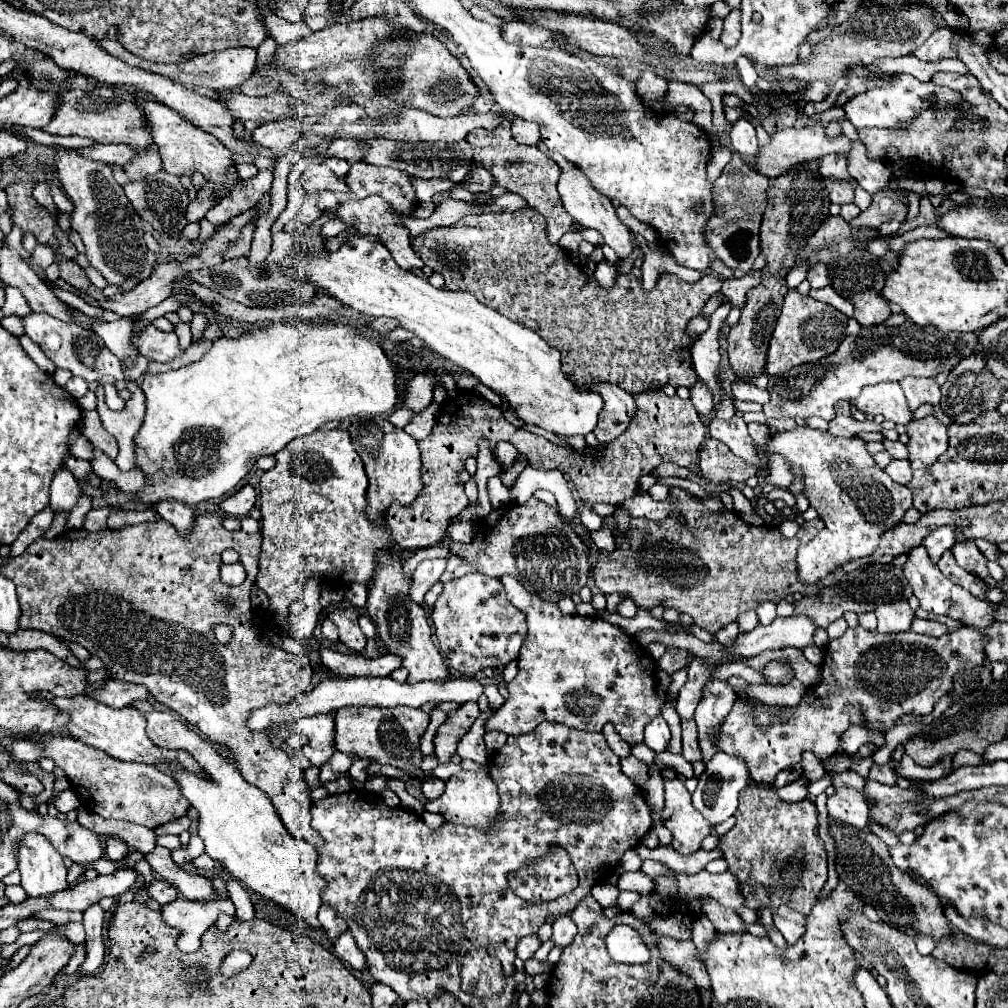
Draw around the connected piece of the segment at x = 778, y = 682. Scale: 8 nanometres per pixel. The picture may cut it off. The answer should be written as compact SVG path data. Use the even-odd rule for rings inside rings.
M768 662L760 674L764 676L766 684L770 686L784 686L784 684L790 684L792 680L792 668L788 664L782 664L782 662Z

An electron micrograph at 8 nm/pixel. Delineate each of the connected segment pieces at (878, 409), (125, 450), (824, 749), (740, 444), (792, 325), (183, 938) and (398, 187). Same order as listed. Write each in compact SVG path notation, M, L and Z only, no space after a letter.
M881 382L866 386L854 400L856 408L860 408L868 416L884 416L892 420L896 426L908 424L914 420L914 412L908 406L904 390L898 382Z
M126 378L126 390L130 392L130 400L126 402L124 410L114 412L104 404L104 392L102 388L96 388L96 412L100 414L102 426L114 434L118 438L118 456L116 456L116 464L120 470L132 470L134 468L134 444L132 438L138 432L140 424L142 424L142 416L144 416L144 392L140 388L142 378L132 380Z
M862 626L848 628L840 638L830 640L824 650L822 660L822 680L820 684L806 690L802 696L802 702L798 706L788 708L770 708L774 722L768 728L760 728L754 716L756 706L746 700L736 700L730 714L726 716L726 724L722 724L722 752L730 756L738 756L746 762L748 772L758 782L774 782L776 774L788 768L794 768L804 752L812 752L818 760L828 760L836 754L842 734L850 726L874 726L882 732L888 732L896 722L906 716L926 716L932 712L932 706L954 688L954 678L962 672L970 672L972 668L978 668L978 664L984 662L984 642L982 634L970 626L962 626L954 632L946 632L946 636L930 638L924 634L916 634L912 630L898 632L898 634L880 634L864 630Z
M712 418L710 420L710 436L722 440L736 456L740 456L750 466L756 466L756 468L764 466L756 454L754 440L750 438L746 422L742 418L728 420L728 422L720 420L720 418Z
M788 290L782 312L778 316L776 328L770 338L768 356L766 356L766 374L774 376L780 372L788 372L794 366L808 364L820 360L822 356L828 356L846 338L846 324L848 318L836 308L818 302L810 296L802 296L798 290Z
M176 898L160 910L162 920L182 932L178 938L178 948L182 948L182 952L196 952L200 946L200 936L218 920L222 912L234 916L234 904L230 900L206 902Z
M358 160L350 166L344 182L358 198L378 194L402 214L410 214L418 204L410 176L396 168L380 168Z

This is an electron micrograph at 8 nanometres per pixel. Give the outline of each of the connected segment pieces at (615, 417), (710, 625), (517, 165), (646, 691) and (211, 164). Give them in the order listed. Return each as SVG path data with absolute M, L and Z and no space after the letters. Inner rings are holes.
M592 382L586 384L584 388L598 392L604 400L604 408L598 416L598 426L594 428L594 436L598 438L600 444L608 444L620 436L630 424L636 412L634 398L622 388L608 382Z
M672 488L672 496L676 502L676 512L666 522L658 524L634 518L632 528L624 536L616 538L618 548L610 558L606 558L602 552L596 554L598 568L594 570L594 580L602 594L628 592L636 606L644 610L650 610L654 606L676 608L684 614L690 614L694 622L710 634L736 620L740 612L754 610L760 602L770 600L778 604L788 594L796 592L808 595L808 586L798 577L795 552L824 528L824 522L819 517L804 522L793 538L783 539L775 527L748 526L740 522L742 518L738 518L738 514L734 512L724 510L722 514L714 514L706 510L700 500L688 498L688 494L682 488ZM680 514L686 518L686 526L678 524Z
M502 120L502 124L494 130L476 128L468 136L468 142L474 146L474 162L488 168L494 176L494 186L504 186L510 192L516 192L524 196L530 202L530 208L538 210L548 220L548 240L556 244L566 232L574 230L574 220L570 214L562 208L562 200L558 196L556 184L560 176L558 164L542 154L536 146L522 146L512 140L510 134L510 122Z
M504 576L502 584L510 596L510 602L526 614L528 636L518 656L518 676L508 684L510 698L486 722L486 728L506 732L508 736L520 736L530 734L544 720L570 724L570 728L586 728L590 732L600 732L602 726L610 722L628 744L640 744L644 740L644 726L658 716L664 706L664 698L660 698L656 690L654 658L650 652L618 626L604 622L598 614L564 616L556 602L542 600L536 592L526 590L512 576Z
M142 98L142 108L146 108L146 116L150 116L150 130L154 132L154 142L158 146L164 170L174 176L192 176L194 172L200 172L206 178L206 184L198 190L198 196L188 204L186 212L188 222L202 220L210 208L214 208L222 198L232 192L234 186L242 182L236 170L236 162L232 160L232 152L212 134L200 130L192 122L184 120L178 112L156 100Z

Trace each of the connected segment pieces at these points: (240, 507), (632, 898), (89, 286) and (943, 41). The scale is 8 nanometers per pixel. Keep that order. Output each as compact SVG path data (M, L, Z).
M244 486L236 494L226 498L220 504L220 510L230 516L246 516L252 510L254 502L256 502L256 490L252 486Z
M620 892L620 898L618 898L618 908L622 910L630 910L642 896L640 894L634 894L634 892Z
M64 260L64 262L60 262L60 278L64 278L64 280L66 280L70 286L74 286L74 288L84 288L86 294L88 294L90 298L94 298L94 300L106 300L104 292L102 292L100 288L96 288L96 286L88 280L86 272L84 272L74 260Z
M952 30L934 32L916 52L914 56L922 62L938 62L944 58L958 58L958 50L952 48Z

